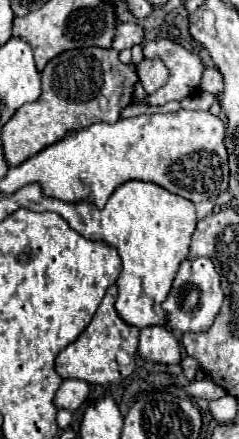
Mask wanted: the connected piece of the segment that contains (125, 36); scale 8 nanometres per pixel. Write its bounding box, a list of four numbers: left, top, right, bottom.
[113,24,145,52]

